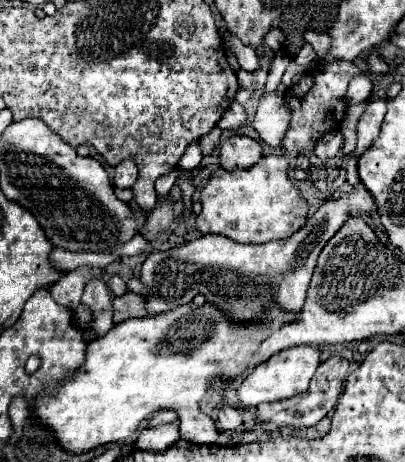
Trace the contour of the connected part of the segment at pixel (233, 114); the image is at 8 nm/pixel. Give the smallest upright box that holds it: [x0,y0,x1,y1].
[218,102,246,130]

